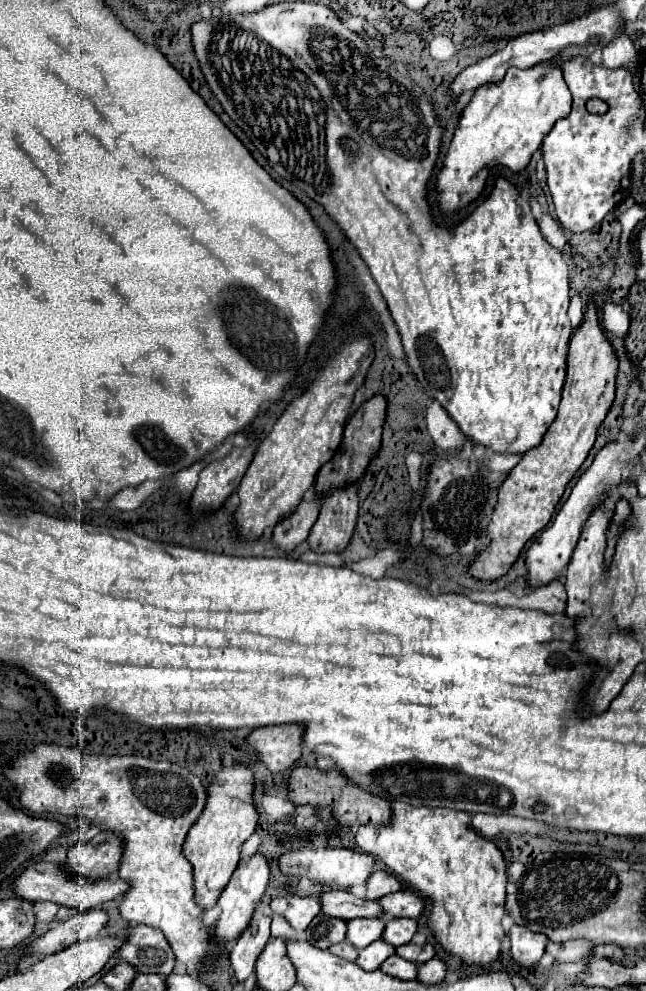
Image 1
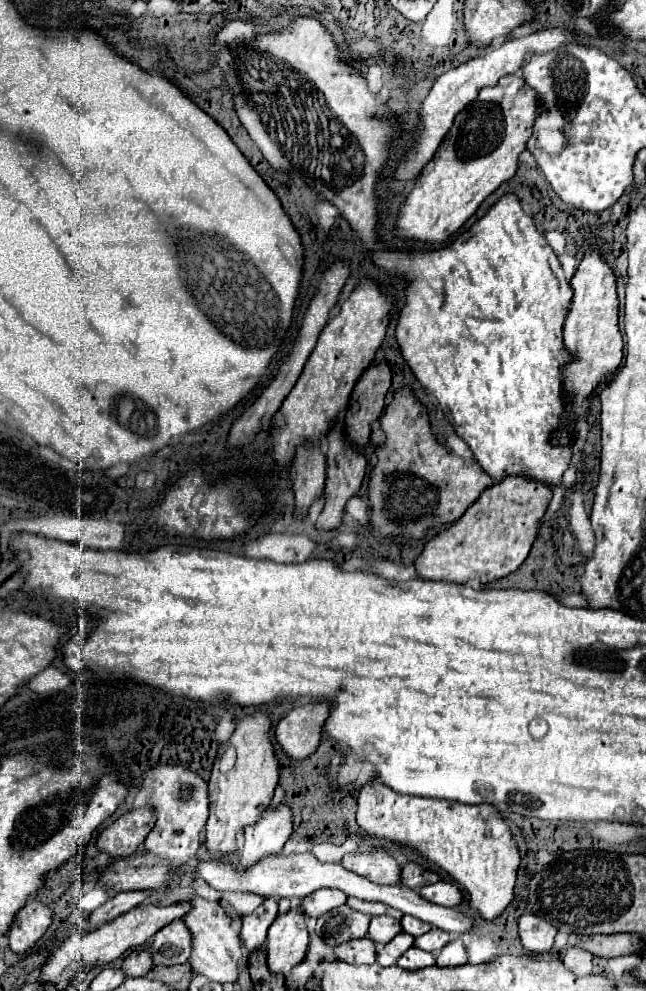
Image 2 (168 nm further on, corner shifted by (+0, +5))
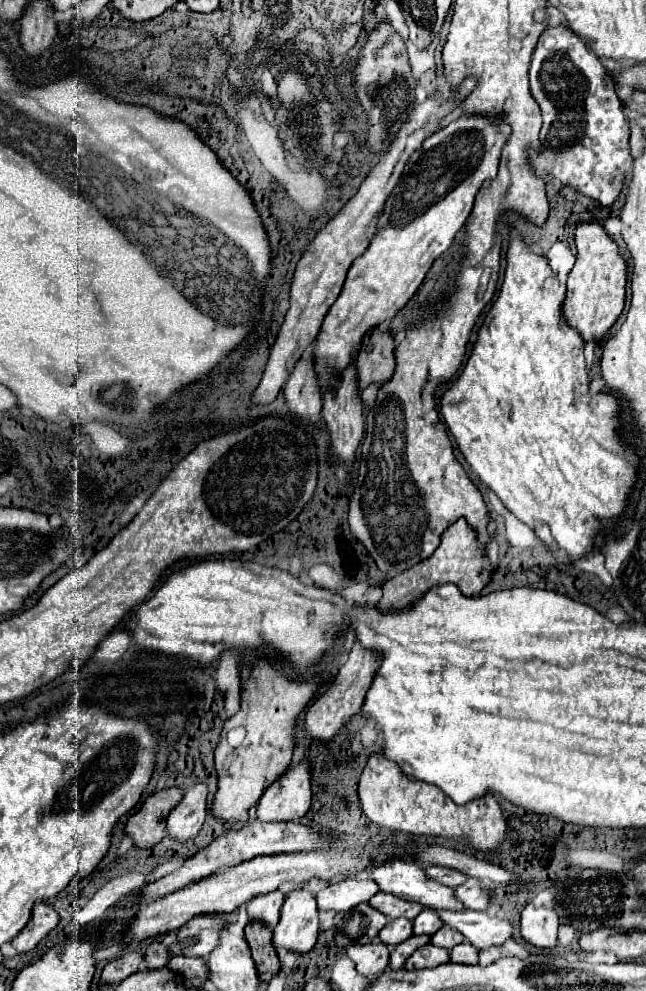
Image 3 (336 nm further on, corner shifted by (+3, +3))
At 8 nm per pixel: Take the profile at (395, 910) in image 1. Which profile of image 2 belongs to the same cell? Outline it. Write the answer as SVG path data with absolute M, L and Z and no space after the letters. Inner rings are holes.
M436 882L436 884L424 886L424 888L420 888L418 894L424 900L438 904L438 906L458 906L460 900L462 900L460 890L454 884L448 884L448 882Z

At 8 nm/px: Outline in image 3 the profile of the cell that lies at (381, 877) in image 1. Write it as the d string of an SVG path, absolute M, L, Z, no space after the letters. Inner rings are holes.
M429 866L427 876L445 884L445 886L451 886L451 888L461 886L467 880L467 876L463 872L459 872L455 868L447 868L447 866Z

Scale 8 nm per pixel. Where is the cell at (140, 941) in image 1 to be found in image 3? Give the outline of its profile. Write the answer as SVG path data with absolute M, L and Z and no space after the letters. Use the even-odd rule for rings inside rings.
M195 916L183 928L177 930L177 938L171 942L171 956L183 954L183 956L209 956L217 946L219 946L219 932L227 926L229 922L219 918L219 916Z

